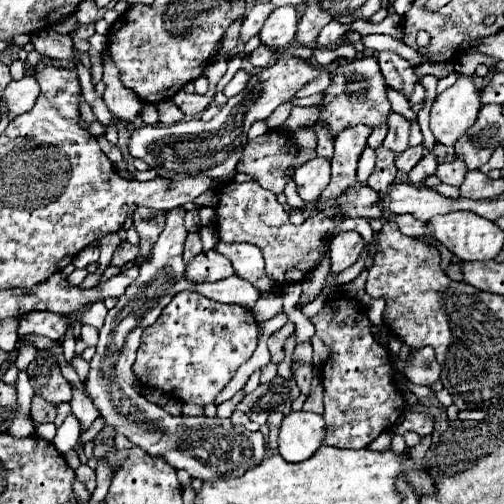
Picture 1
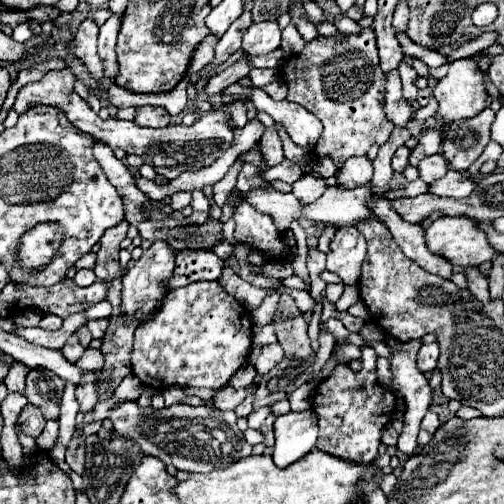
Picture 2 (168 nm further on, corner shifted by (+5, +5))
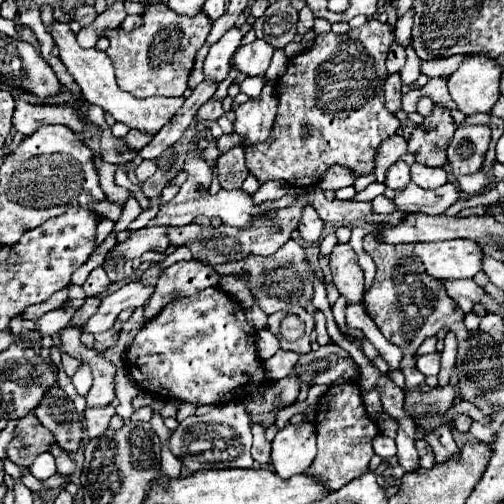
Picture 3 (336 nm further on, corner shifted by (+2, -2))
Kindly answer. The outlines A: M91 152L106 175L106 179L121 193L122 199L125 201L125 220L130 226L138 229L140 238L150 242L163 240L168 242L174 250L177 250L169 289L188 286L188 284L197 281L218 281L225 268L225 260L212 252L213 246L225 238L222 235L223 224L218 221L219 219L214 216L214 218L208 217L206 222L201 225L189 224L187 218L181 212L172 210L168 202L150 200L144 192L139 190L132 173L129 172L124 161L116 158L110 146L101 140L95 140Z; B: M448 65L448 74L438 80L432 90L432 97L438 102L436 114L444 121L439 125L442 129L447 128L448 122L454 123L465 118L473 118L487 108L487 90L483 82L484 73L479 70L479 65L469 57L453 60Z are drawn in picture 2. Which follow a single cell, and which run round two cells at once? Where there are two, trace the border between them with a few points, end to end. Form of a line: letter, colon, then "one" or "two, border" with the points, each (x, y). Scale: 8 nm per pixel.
A: two, border (211, 249), (189, 248), (177, 251)
B: one

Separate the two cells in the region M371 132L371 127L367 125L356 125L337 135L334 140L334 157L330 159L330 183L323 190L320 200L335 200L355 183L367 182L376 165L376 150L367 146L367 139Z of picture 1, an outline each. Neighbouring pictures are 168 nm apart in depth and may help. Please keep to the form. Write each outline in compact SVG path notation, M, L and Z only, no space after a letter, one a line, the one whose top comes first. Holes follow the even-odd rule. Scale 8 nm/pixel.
M356 125L337 135L334 140L334 157L330 159L330 183L323 190L320 200L335 200L347 188L358 183L357 164L371 132L371 127L367 125Z
M365 146L365 150L361 153L359 158L357 169L356 169L356 179L360 183L366 183L367 178L370 177L371 173L376 165L376 150L372 149L370 146Z

